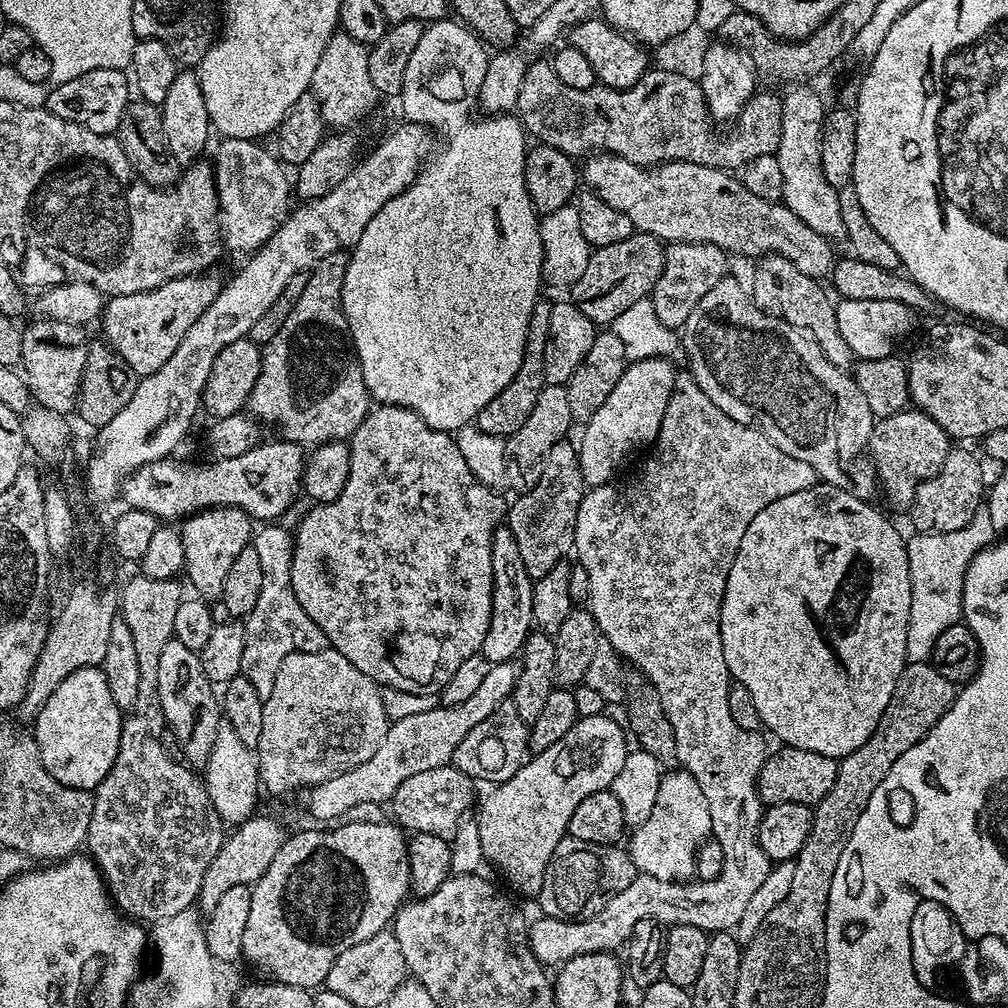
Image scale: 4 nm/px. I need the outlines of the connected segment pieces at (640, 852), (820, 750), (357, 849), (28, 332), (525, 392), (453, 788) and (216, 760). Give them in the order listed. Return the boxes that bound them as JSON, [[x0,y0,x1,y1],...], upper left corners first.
[[626,770,712,882],[720,482,910,761],[242,822,410,990],[20,318,87,413],[475,298,553,437],[390,767,472,838],[202,722,262,825]]

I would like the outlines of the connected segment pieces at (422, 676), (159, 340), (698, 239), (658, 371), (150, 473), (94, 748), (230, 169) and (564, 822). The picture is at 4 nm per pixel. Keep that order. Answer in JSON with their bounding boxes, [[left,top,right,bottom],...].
[[290,404,505,696],[103,275,222,377],[582,152,834,278],[578,356,678,485],[119,438,306,522],[34,667,122,790],[210,138,290,254],[476,713,630,898]]

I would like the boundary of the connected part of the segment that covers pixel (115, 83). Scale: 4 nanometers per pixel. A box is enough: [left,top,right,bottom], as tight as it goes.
[46,69,130,135]

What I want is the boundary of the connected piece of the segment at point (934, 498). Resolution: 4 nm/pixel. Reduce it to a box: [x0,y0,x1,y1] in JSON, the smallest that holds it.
[910,447,986,532]

